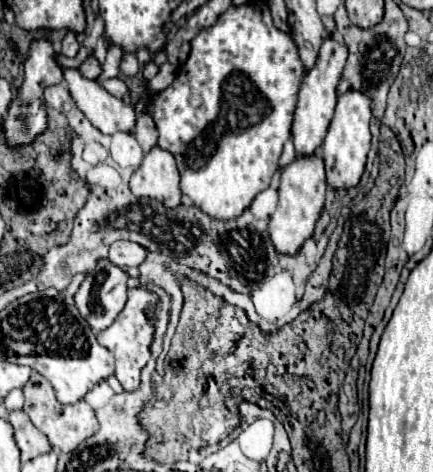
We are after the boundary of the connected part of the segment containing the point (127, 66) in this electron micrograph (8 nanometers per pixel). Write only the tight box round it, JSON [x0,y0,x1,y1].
[121,54,139,76]

